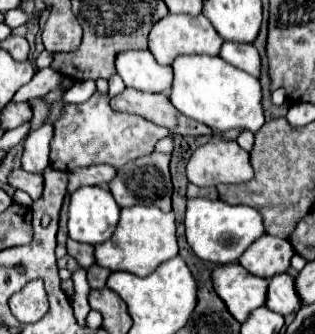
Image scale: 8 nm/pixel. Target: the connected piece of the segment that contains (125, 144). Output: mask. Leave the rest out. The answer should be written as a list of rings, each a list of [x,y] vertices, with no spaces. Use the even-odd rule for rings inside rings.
[[[95,92],[83,104],[67,104],[61,116],[53,122],[53,134],[55,136],[51,142],[49,166],[67,172],[79,166],[93,166],[93,164],[111,164],[115,168],[121,168],[135,158],[151,154],[155,144],[169,132],[163,126],[155,126],[143,118],[111,110],[109,96]]]

